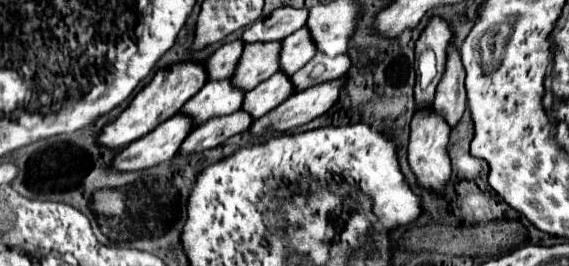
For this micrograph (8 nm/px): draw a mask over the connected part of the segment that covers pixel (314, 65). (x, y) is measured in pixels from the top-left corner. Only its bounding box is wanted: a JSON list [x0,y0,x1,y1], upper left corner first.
[291,53,351,93]

